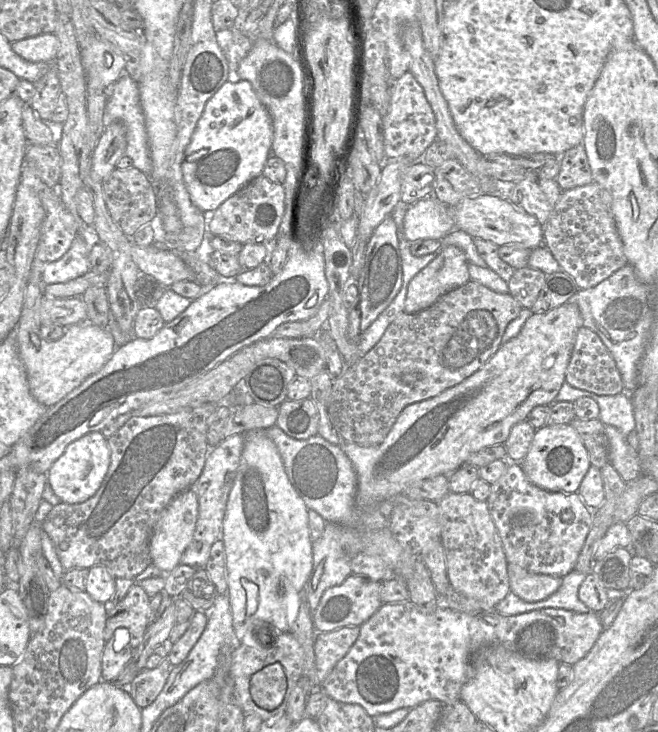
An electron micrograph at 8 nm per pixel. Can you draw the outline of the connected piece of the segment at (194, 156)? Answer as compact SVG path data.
M247 80L226 81L206 102L184 152L182 173L192 203L206 216L262 174L273 141L268 110Z

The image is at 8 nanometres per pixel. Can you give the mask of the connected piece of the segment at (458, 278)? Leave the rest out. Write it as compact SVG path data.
M447 246L409 282L404 312L414 314L470 280L468 260L456 246Z

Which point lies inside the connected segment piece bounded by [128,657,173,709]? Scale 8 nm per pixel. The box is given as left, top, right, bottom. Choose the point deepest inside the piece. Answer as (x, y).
(148, 683)

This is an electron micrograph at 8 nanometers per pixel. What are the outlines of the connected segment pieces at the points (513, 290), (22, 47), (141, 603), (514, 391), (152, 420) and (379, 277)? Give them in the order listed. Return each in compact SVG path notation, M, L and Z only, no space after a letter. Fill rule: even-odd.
M524 267L515 270L508 281L509 293L523 308L530 309L544 286L546 274L539 269Z
M54 33L40 34L13 42L11 48L29 62L55 62L59 51L59 40Z
M137 583L133 584L127 595L113 609L109 609L104 630L104 640L110 640L119 627L125 627L130 632L129 645L135 649L143 640L144 634L150 625L150 598L144 589Z
M567 302L562 306L556 307L546 312L534 313L528 318L523 325L519 334L508 342L502 344L498 351L491 357L491 359L478 371L473 373L463 382L443 391L439 395L413 403L406 406L391 430L387 434L382 443L376 446L364 447L356 443L344 442L339 445L344 453L351 461L357 476L357 490L356 490L356 504L358 508L372 508L376 504L388 500L396 495L402 494L410 485L429 479L438 475L450 475L452 472L466 464L467 459L473 453L476 453L486 447L494 445L503 445L507 440L512 427L522 421L528 419L530 412L538 405L551 406L556 399L562 385L565 381L566 370L569 364L572 350L575 344L578 330L584 326L583 318L580 314L578 305L574 302Z
M208 402L176 414L132 416L108 439L110 465L97 493L83 503L60 502L43 521L43 529L52 540L65 571L97 565L106 567L115 578L134 579L152 563L149 540L154 524L170 501L200 477L209 453L207 420L217 407L217 403Z
M387 216L374 230L365 249L365 264L359 279L355 282L359 289L359 302L349 311L348 338L358 343L364 331L391 304L402 286L403 270L399 251L397 226Z

